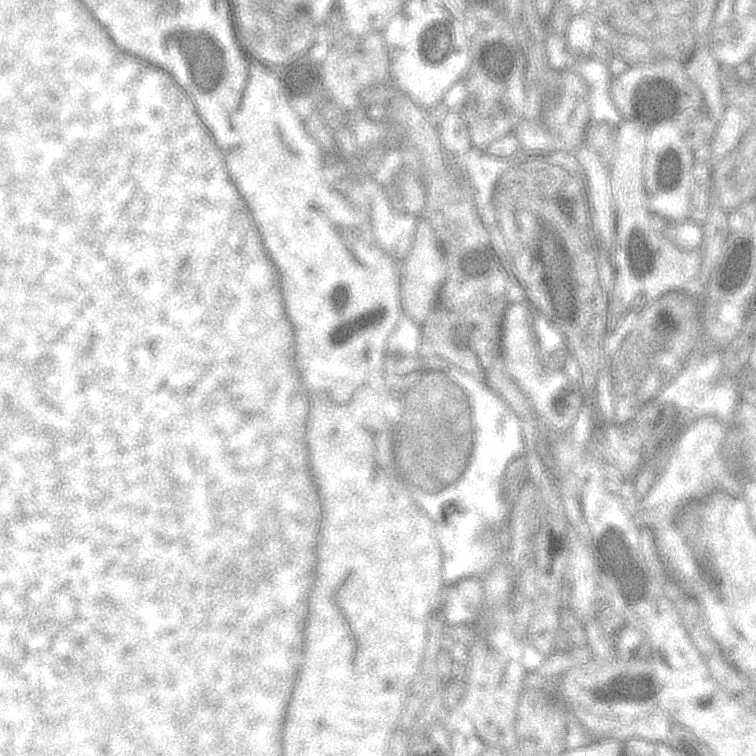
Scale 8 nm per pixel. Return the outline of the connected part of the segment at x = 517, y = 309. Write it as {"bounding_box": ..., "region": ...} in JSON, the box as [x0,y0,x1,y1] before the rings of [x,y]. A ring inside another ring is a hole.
{"bounding_box":[501,303,585,431],"region":[[[527,303],[508,304],[503,318],[501,348],[508,373],[529,400],[537,417],[553,430],[569,431],[585,404],[585,396],[564,371],[551,371],[540,359],[537,341],[529,321]]]}

